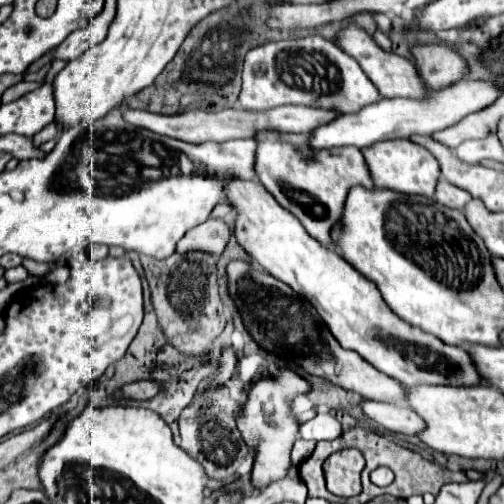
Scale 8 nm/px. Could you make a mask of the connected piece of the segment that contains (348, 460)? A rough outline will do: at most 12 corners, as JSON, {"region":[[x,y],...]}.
{"region":[[346,448],[324,462],[328,490],[358,496],[364,456]]}

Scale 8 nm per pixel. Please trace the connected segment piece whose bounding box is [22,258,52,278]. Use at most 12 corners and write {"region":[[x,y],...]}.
{"region":[[26,258],[22,266],[32,276],[42,278],[52,270],[52,264]]}

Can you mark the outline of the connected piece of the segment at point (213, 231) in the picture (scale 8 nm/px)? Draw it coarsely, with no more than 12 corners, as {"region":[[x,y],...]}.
{"region":[[224,220],[192,228],[176,252],[206,250],[220,256],[232,236]]}

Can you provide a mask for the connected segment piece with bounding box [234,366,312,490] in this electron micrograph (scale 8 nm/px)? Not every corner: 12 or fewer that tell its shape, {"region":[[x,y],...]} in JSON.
{"region":[[288,366],[252,382],[234,414],[254,452],[252,486],[294,468],[296,396],[312,390]]}

